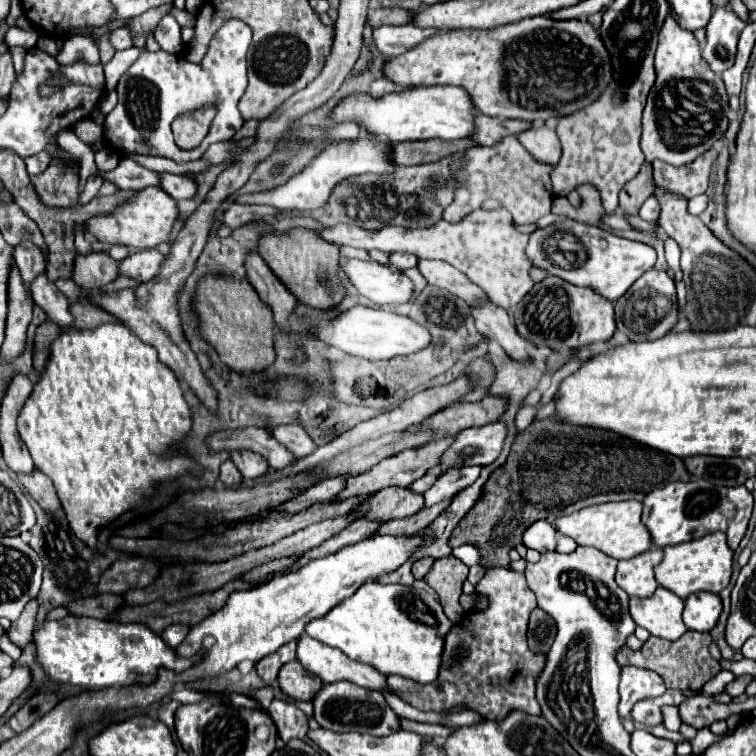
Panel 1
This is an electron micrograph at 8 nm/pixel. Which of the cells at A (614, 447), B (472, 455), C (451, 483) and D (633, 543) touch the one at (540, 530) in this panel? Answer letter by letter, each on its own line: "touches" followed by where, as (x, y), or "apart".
A: touches (531, 524)
B: apart
C: apart
D: touches (555, 529)

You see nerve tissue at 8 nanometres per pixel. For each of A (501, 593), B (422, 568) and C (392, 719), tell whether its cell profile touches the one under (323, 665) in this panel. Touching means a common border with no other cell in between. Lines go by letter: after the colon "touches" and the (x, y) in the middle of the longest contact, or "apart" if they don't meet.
A: touches (389, 683)
B: apart
C: touches (356, 684)

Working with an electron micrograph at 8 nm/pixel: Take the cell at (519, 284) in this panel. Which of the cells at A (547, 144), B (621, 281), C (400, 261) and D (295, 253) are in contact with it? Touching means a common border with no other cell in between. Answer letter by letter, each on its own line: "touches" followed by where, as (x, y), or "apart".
A: apart
B: touches (526, 252)
C: touches (406, 252)
D: touches (327, 240)

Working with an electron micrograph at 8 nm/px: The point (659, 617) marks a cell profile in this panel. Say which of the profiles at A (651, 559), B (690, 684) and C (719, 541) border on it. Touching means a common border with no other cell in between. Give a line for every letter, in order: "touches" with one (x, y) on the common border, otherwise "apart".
A: touches (646, 596)
B: touches (667, 639)
C: touches (671, 592)

